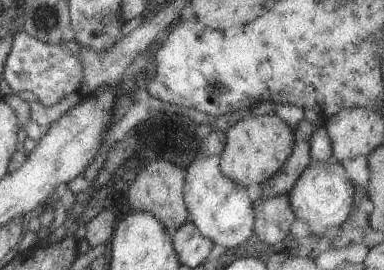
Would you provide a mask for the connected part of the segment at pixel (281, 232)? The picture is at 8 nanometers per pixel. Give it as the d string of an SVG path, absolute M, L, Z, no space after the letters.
M287 194L259 197L253 202L253 215L253 233L266 244L286 238L296 219Z

